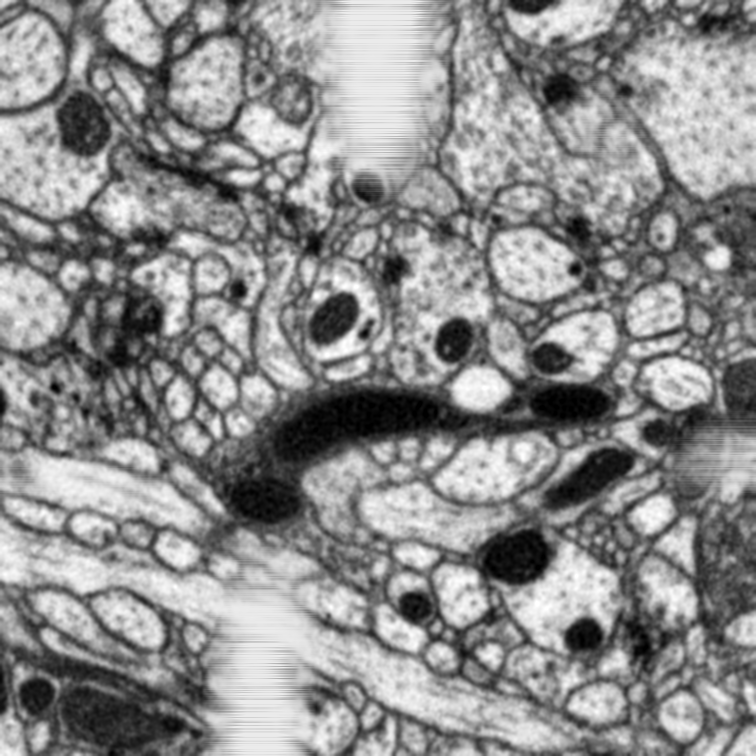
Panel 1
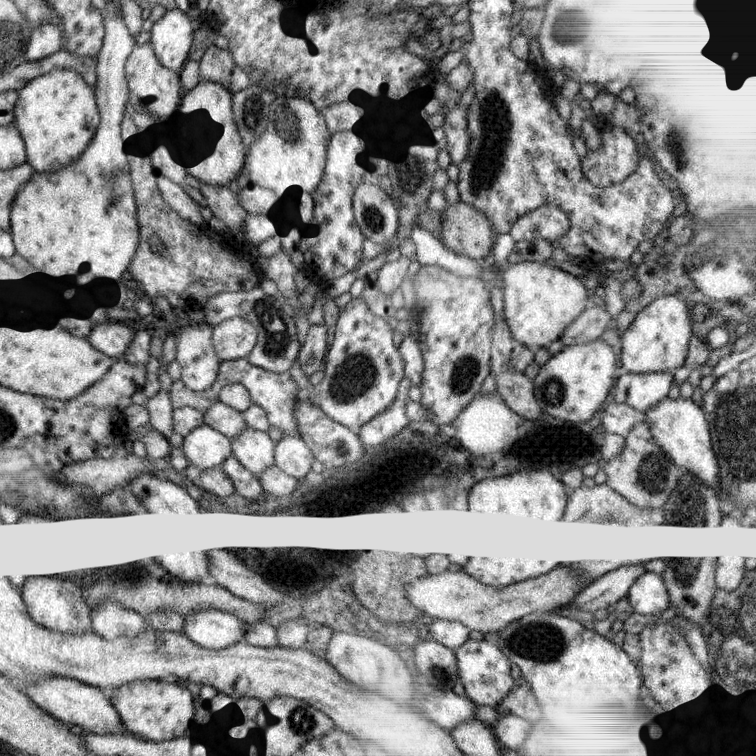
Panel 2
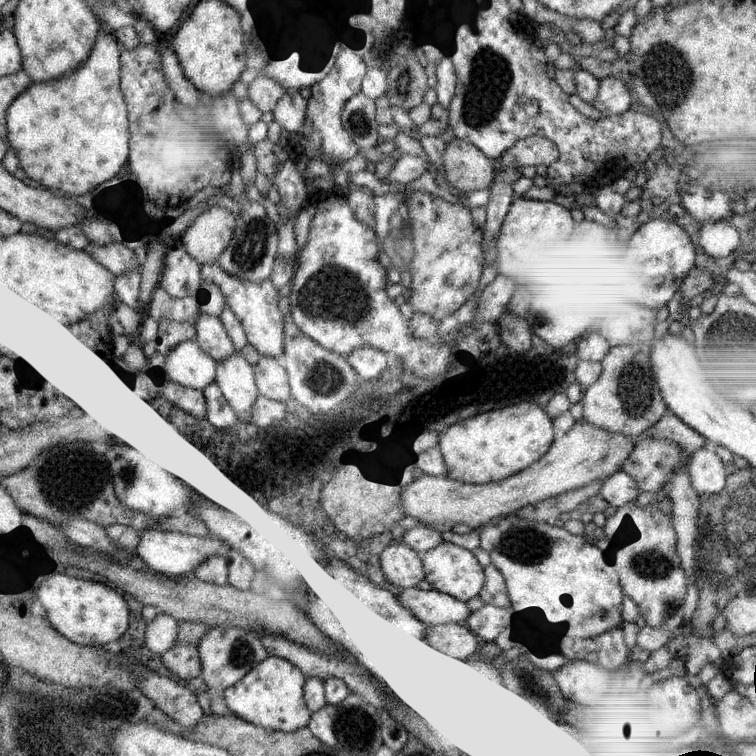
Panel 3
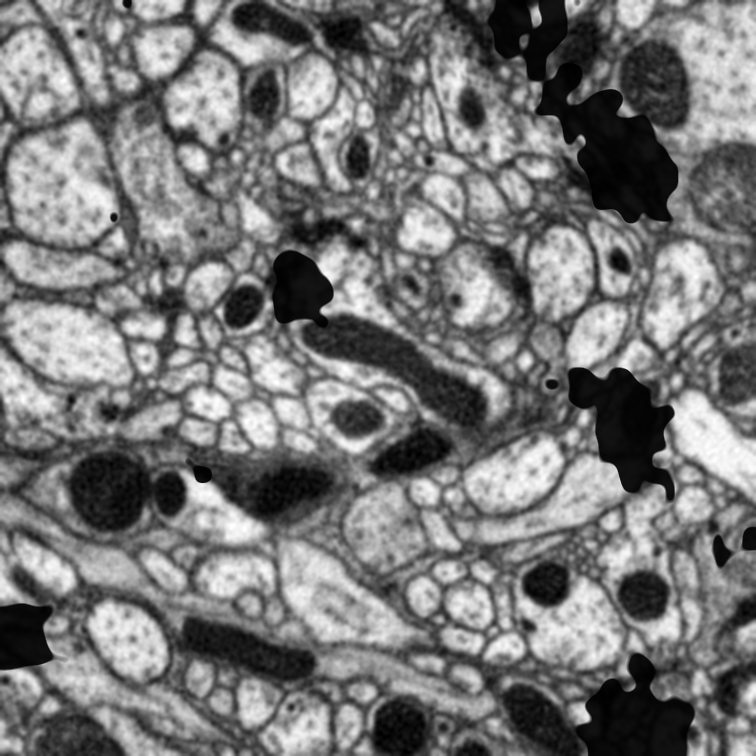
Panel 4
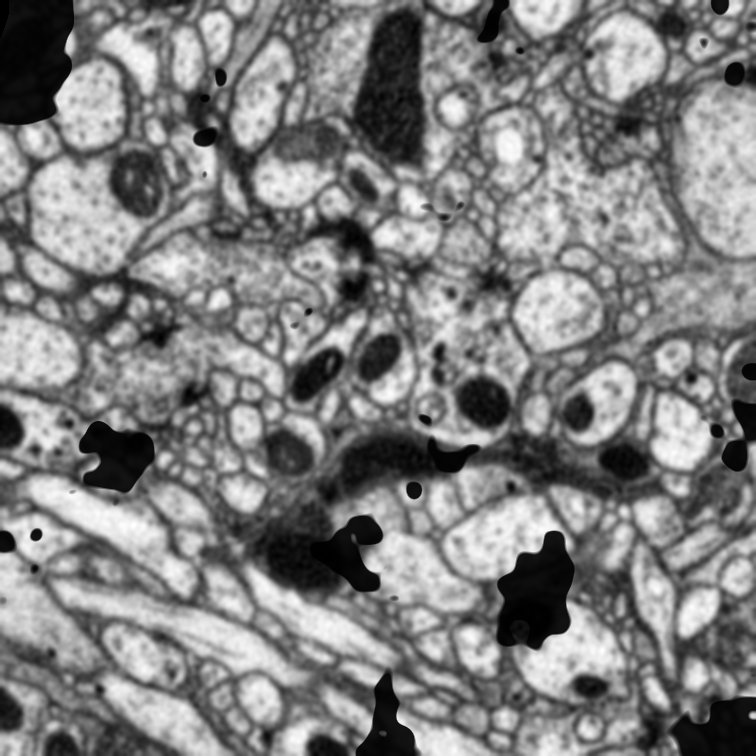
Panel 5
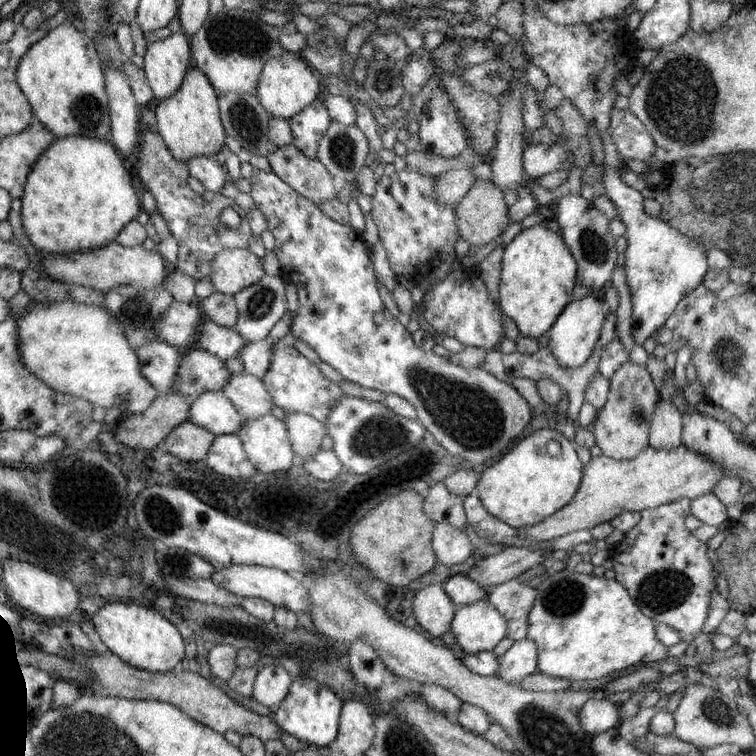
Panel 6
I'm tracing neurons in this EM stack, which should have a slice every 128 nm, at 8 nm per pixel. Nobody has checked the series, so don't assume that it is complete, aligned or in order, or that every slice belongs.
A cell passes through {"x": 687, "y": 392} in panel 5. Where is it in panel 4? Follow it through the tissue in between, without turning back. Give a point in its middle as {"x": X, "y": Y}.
{"x": 636, "y": 356}

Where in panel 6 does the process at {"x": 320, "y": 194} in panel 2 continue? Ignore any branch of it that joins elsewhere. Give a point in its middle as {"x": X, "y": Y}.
{"x": 307, "y": 128}

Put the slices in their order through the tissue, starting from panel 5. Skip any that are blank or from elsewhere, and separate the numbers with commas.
5, 1, 2, 3, 4, 6

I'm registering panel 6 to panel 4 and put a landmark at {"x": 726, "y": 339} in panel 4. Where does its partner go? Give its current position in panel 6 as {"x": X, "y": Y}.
{"x": 703, "y": 328}

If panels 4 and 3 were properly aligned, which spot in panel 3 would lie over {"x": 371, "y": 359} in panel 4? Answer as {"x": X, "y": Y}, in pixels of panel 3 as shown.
{"x": 354, "y": 323}

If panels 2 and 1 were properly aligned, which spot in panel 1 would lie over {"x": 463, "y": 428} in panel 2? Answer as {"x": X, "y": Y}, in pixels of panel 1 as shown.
{"x": 452, "y": 387}

